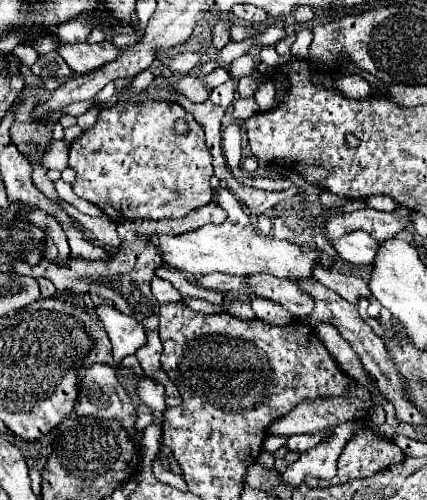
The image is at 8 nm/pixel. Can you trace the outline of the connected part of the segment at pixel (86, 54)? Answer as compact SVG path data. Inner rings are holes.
M105 39L103 43L91 45L91 43L77 43L77 45L59 45L57 53L67 61L67 65L83 75L89 73L97 67L103 67L111 61L115 61L123 49L119 49L117 45L113 45L111 39Z

